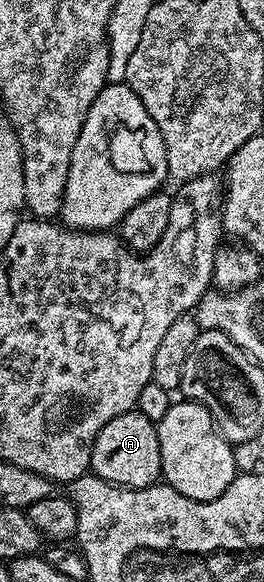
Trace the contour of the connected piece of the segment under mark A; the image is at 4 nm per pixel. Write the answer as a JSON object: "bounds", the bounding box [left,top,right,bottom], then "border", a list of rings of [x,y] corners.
{"bounds":[90,411,162,489],"border":[[[137,411],[116,415],[112,423],[104,423],[92,447],[90,469],[93,476],[111,481],[123,489],[143,489],[155,484],[162,477],[157,424]]]}

